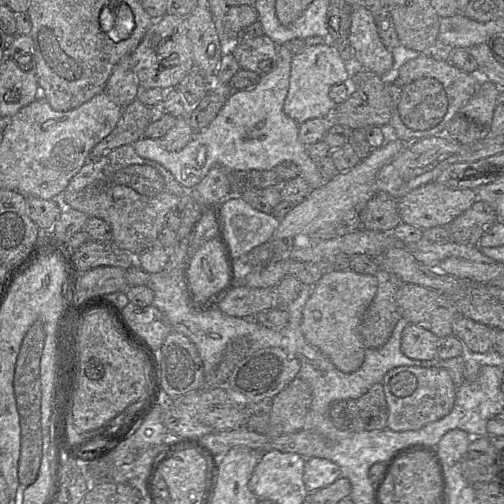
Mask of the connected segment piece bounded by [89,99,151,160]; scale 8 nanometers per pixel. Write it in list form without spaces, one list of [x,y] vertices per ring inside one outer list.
[[[135,99],[123,108],[122,115],[112,132],[94,146],[89,154],[89,160],[97,160],[120,146],[133,145],[144,137],[150,123],[150,107]]]

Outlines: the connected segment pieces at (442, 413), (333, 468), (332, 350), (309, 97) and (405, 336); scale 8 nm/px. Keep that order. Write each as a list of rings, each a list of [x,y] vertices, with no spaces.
[[[400,366],[388,371],[382,381],[387,408],[387,428],[402,432],[418,430],[447,416],[453,409],[457,387],[446,369]]]
[[[324,458],[305,459],[303,482],[308,494],[329,486],[341,477],[340,467]]]
[[[327,269],[312,286],[302,312],[302,333],[306,341],[319,349],[341,372],[354,373],[363,365],[366,348],[361,341],[360,324],[376,292],[375,275],[361,274],[352,269]]]
[[[334,43],[306,46],[301,53],[292,57],[289,89],[283,105],[285,114],[298,124],[313,118],[331,118],[338,105],[330,98],[330,88],[344,81],[349,97],[352,93],[352,78],[348,77],[345,62]]]
[[[409,323],[401,336],[401,351],[411,359],[427,361],[437,358],[439,337],[429,330]]]

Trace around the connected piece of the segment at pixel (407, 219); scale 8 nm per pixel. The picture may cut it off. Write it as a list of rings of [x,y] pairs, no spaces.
[[[437,181],[423,184],[398,199],[401,222],[428,229],[447,226],[457,216],[469,209],[478,200],[476,190],[470,188],[450,188]]]

